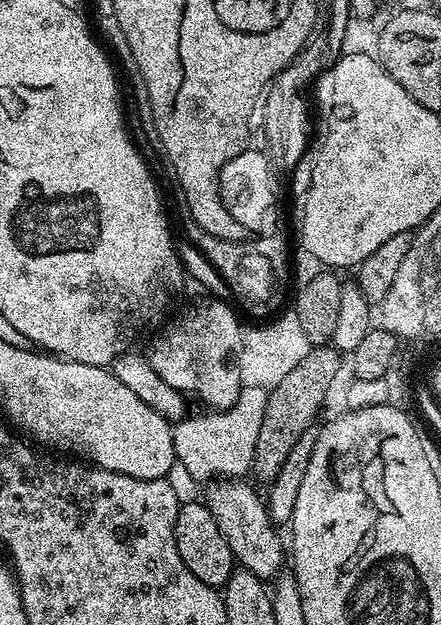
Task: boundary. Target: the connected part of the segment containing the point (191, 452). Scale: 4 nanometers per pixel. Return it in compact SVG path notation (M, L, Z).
M242 386L235 405L219 411L203 411L200 417L184 416L174 422L171 434L175 448L175 460L195 481L210 482L212 479L239 479L251 473L251 465L255 462L257 447L257 431L261 431L261 418L265 416L265 403L268 390L261 387Z

